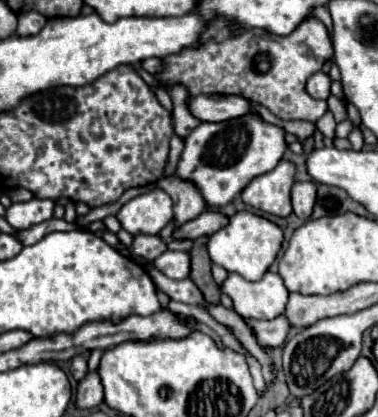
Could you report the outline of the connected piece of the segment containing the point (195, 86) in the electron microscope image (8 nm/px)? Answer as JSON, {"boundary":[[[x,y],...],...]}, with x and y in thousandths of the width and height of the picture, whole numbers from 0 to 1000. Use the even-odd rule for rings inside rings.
{"boundary":[[[582,41],[529,84],[519,113],[487,113],[476,127],[434,137],[434,165],[423,175],[413,175],[413,189],[434,194],[434,199],[481,199],[503,213],[503,228],[550,223],[550,228],[661,233],[667,242],[683,242],[698,257],[709,257],[730,281],[751,285],[751,290],[804,285],[804,290],[831,295],[868,266],[868,252],[862,252],[862,242],[815,233],[815,223],[804,218],[804,204],[820,180],[841,175],[852,165],[852,156],[878,141],[878,127],[884,122],[878,122],[873,79],[868,79],[862,60],[836,41],[810,41],[767,84],[751,84],[751,89],[709,79],[704,70],[656,70],[656,74],[624,84],[614,74],[614,55],[598,50],[593,41]]]}

